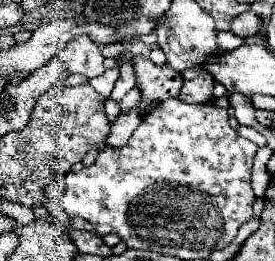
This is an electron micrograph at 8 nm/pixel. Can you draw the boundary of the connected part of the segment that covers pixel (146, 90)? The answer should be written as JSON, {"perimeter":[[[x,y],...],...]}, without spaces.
{"perimeter":[[[135,55],[133,69],[137,77],[137,89],[143,101],[163,101],[167,97],[177,97],[183,85],[181,73],[169,65],[157,67],[147,57]]]}

